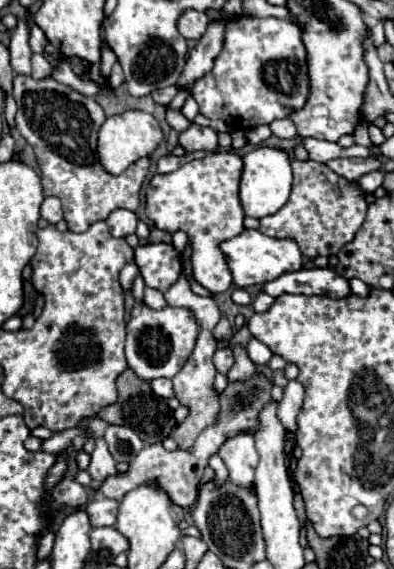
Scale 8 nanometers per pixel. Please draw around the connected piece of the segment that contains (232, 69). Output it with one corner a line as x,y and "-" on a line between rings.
237,16
227,20
223,50
213,70
195,82
191,96
197,100
203,116
219,118
229,128
251,130
287,118
293,110
299,110
309,96
305,46
299,26
279,18

